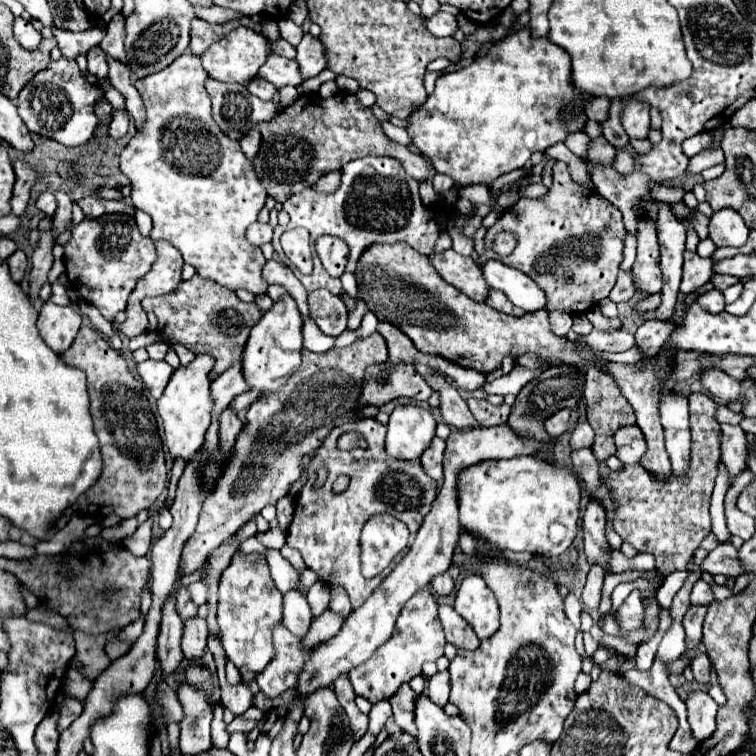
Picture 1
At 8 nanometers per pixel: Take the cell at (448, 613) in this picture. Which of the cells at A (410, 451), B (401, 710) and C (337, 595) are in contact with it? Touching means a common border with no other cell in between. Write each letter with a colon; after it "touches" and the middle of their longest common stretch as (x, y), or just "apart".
A: apart
B: apart
C: apart

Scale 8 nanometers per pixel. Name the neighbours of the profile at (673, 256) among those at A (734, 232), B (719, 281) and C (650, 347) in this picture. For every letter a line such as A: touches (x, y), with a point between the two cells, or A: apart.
A: apart
B: apart
C: touches (658, 320)

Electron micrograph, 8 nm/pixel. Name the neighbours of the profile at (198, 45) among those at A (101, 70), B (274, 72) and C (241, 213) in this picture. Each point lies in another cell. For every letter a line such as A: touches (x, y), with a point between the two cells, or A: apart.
A: apart
B: apart
C: touches (194, 54)

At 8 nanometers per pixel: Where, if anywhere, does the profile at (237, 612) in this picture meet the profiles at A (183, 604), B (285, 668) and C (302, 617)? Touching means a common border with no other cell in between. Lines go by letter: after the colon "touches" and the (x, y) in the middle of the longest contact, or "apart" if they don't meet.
A: apart
B: touches (273, 650)
C: touches (282, 606)

